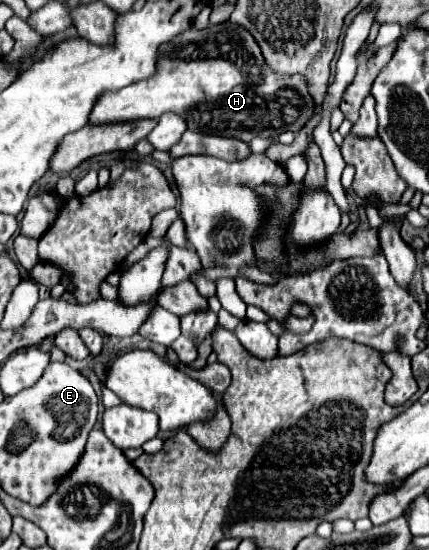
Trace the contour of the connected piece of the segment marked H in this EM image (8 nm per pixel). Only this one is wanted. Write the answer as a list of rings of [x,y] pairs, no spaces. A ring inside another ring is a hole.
[[[232,21],[210,25],[202,31],[190,29],[188,33],[182,33],[182,37],[176,37],[174,41],[162,45],[158,57],[158,69],[160,71],[146,81],[102,95],[98,99],[98,105],[94,105],[94,113],[90,113],[90,123],[98,125],[102,121],[156,119],[166,111],[174,111],[186,121],[190,131],[250,141],[252,135],[272,137],[272,131],[298,133],[314,113],[314,101],[308,95],[306,81],[302,81],[302,77],[298,75],[290,77],[290,75],[272,73],[270,67],[264,63],[260,47],[250,35],[250,31],[246,31],[242,25],[236,25]]]

